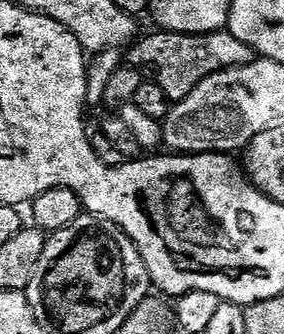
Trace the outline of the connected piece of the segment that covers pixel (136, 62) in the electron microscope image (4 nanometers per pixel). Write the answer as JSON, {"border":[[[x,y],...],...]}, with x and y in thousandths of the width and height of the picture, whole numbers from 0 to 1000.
{"border":[[[542,96],[518,114],[500,114],[458,150],[458,198],[500,219],[518,246],[549,251],[563,275],[620,308],[690,251],[704,251],[732,228],[778,210],[813,210],[835,198],[870,198],[901,180],[894,147],[873,132],[845,132],[831,108],[806,96],[764,102],[606,102],[595,96]]]}

